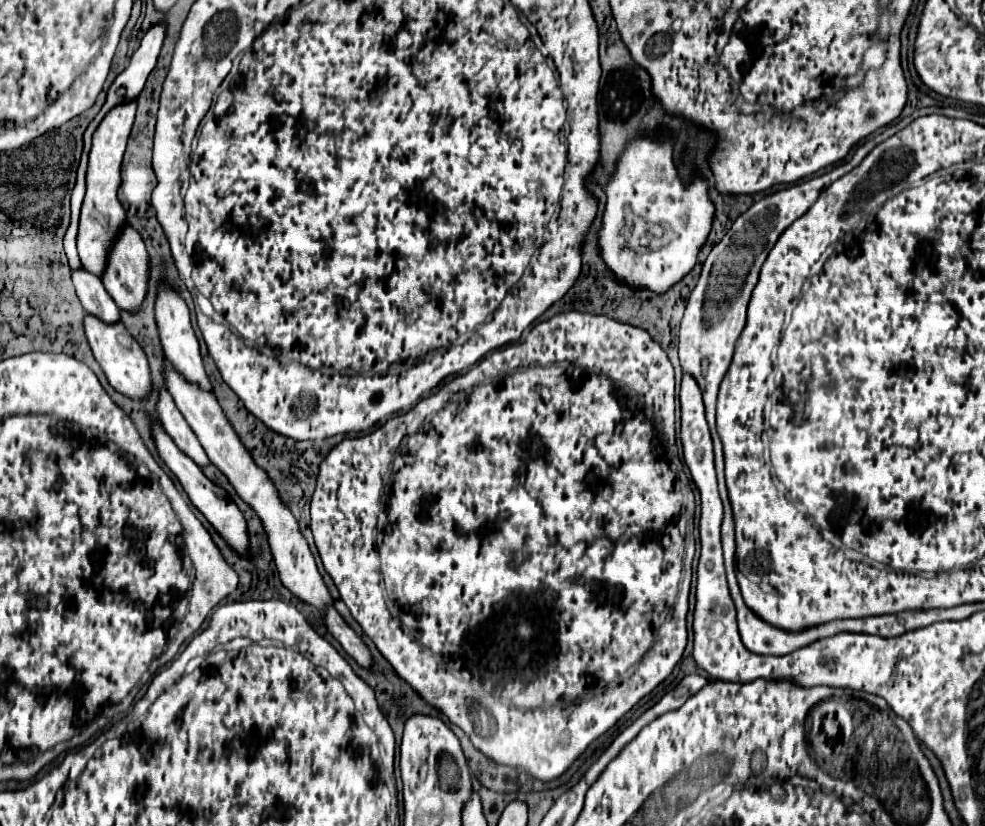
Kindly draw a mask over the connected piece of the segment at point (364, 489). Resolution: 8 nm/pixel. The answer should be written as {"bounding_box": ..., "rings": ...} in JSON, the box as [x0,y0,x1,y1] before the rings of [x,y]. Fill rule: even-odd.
{"bounding_box":[310,311,695,781],"rings":[[[570,311],[570,313],[562,313],[548,321],[538,323],[522,343],[508,345],[508,347],[502,347],[502,349],[490,353],[468,373],[454,377],[438,393],[422,399],[412,411],[388,419],[374,433],[370,433],[366,437],[358,437],[358,439],[344,439],[340,445],[336,445],[320,465],[318,485],[316,485],[316,491],[312,497],[312,505],[310,505],[312,533],[316,535],[316,547],[318,547],[322,563],[324,563],[324,569],[334,579],[334,585],[338,587],[342,601],[350,609],[352,617],[360,623],[362,631],[374,641],[374,645],[384,655],[384,659],[394,667],[394,671],[402,679],[406,679],[430,705],[438,707],[452,723],[456,723],[470,737],[472,745],[476,749],[480,749],[486,757],[490,757],[492,761],[496,761],[500,765],[524,769],[526,773],[530,773],[536,779],[552,781],[552,779],[560,777],[574,763],[574,759],[580,753],[584,753],[584,749],[594,739],[598,739],[602,733],[606,733],[626,711],[630,711],[644,695],[648,695],[658,683],[662,683],[672,673],[674,665],[680,661],[680,657],[684,653],[686,639],[688,639],[686,611],[688,611],[695,543],[692,547],[685,547],[684,551],[686,525],[694,517],[694,495],[692,495],[688,477],[682,469],[684,469],[684,465],[680,461],[680,453],[678,453],[676,437],[674,437],[674,369],[672,369],[672,363],[668,361],[664,349],[656,341],[652,341],[652,337],[644,329],[614,321],[606,315],[590,315],[590,313]],[[632,665],[640,667],[642,675],[626,675],[626,671]]]}

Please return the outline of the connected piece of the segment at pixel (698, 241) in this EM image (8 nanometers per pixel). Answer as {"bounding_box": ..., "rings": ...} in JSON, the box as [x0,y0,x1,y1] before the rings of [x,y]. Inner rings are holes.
{"bounding_box":[598,139,714,293],"rings":[[[636,139],[630,141],[624,149],[620,161],[616,163],[616,171],[606,187],[606,211],[604,211],[604,227],[598,233],[600,237],[600,249],[606,265],[612,269],[618,281],[630,285],[630,287],[642,287],[650,289],[654,293],[668,291],[674,283],[680,281],[696,263],[696,253],[706,241],[714,217],[714,205],[708,199],[708,185],[702,179],[694,179],[690,183],[682,183],[678,177],[676,163],[672,159],[672,143],[660,141],[652,143],[648,139]],[[636,221],[646,223],[644,237],[640,239],[642,247],[648,247],[652,239],[658,241],[656,249],[630,249],[630,229]]]}

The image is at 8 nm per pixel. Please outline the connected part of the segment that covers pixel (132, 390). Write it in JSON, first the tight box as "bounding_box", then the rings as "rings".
{"bounding_box":[84,315,152,399],"rings":[[[86,315],[84,333],[86,333],[88,345],[94,353],[94,359],[100,363],[102,371],[106,373],[110,385],[116,391],[128,395],[130,399],[142,399],[142,397],[146,397],[146,393],[150,393],[152,385],[150,385],[150,371],[148,371],[146,355],[142,351],[142,347],[132,339],[132,335],[124,329],[122,323],[108,325],[108,323],[100,323],[98,317]]]}

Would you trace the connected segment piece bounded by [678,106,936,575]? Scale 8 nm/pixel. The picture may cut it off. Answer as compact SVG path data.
M936 106L924 107L911 116L898 119L874 135L872 139L868 139L854 155L852 159L842 165L832 169L830 173L824 173L820 177L802 181L798 185L792 185L788 189L776 191L772 195L766 195L764 199L760 199L758 203L754 203L746 213L742 213L734 225L728 229L728 233L722 237L722 241L718 245L714 245L714 249L710 251L702 273L700 273L700 281L694 287L688 305L686 305L686 313L682 317L682 325L680 325L680 343L678 343L678 351L680 351L680 365L682 365L682 373L692 375L696 379L696 383L702 389L704 395L704 405L706 405L706 419L710 425L710 433L712 433L712 441L714 441L714 463L716 463L716 473L718 473L718 489L720 489L720 499L724 503L724 521L722 521L722 549L724 549L724 565L726 565L726 575L734 575L734 521L732 521L732 509L730 509L730 501L728 501L728 493L726 493L726 485L724 485L724 457L722 457L722 443L720 437L716 433L714 427L714 417L716 417L716 397L718 397L718 389L720 383L730 367L732 355L734 355L734 347L736 347L736 339L740 337L744 325L746 325L746 309L748 309L748 301L752 295L752 289L758 283L758 273L762 263L766 261L770 249L774 247L774 243L778 241L778 237L782 235L782 231L786 227L790 227L798 217L802 217L820 197L820 193L834 183L836 179L840 179L842 175L850 173L850 169L854 169L862 157L866 157L872 147L876 147L878 143L882 143L884 139L892 137L894 133L898 133L902 127L907 127L918 117L936 113Z

